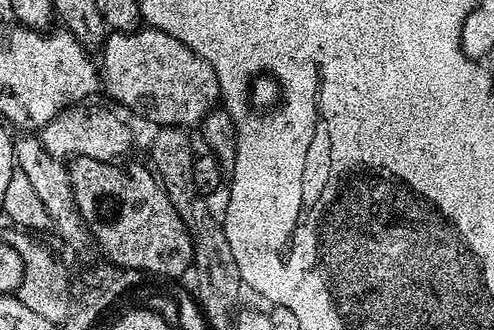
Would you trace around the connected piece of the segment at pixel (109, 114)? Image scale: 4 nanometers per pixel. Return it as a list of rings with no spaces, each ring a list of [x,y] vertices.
[[[81,101],[60,111],[39,132],[38,138],[45,150],[59,161],[81,155],[91,159],[119,160],[132,143],[132,131],[112,111],[95,107],[92,101]]]

